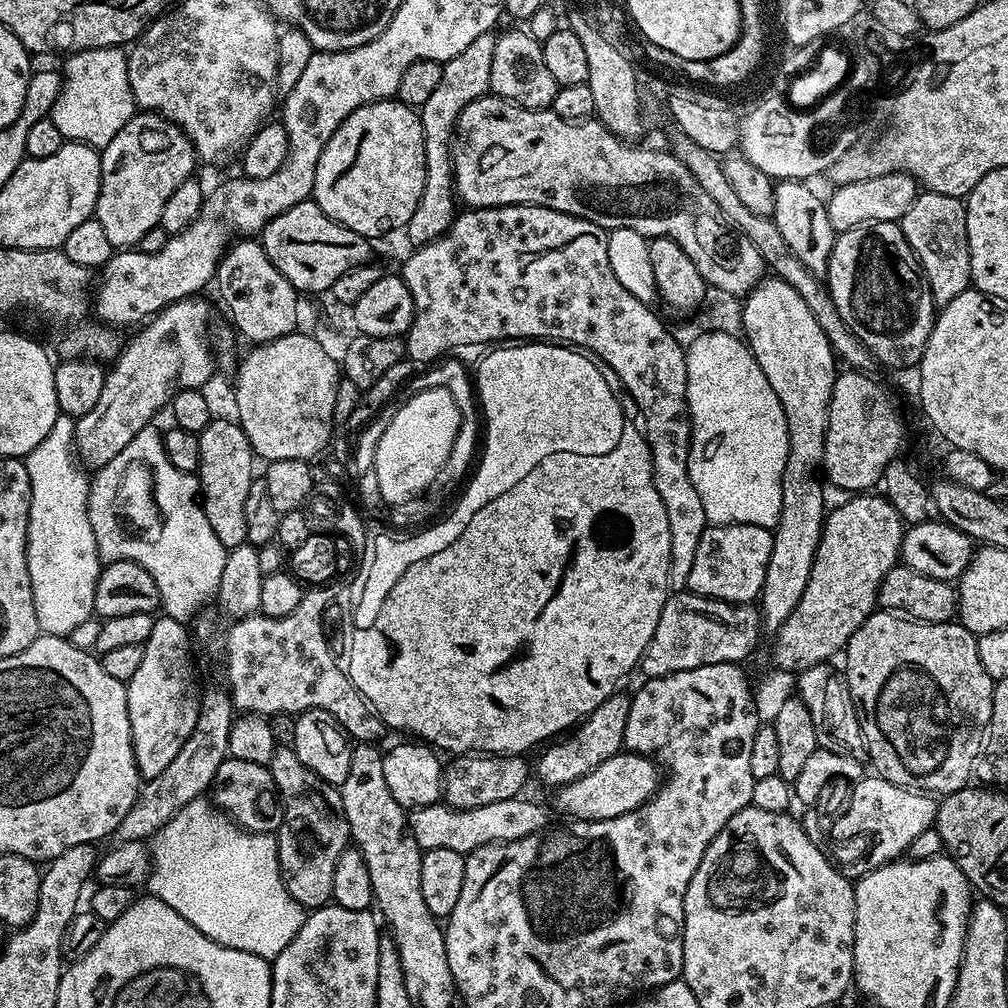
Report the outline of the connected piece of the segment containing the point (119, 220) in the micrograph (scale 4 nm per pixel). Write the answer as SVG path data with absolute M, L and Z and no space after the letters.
M138 112L132 116L100 153L100 188L94 219L102 222L102 230L106 230L106 238L110 238L113 249L128 250L136 246L148 230L159 225L162 206L166 206L176 188L195 173L198 157L183 130L154 112Z

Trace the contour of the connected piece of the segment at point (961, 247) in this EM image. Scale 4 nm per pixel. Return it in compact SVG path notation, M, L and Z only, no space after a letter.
M927 190L921 191L914 198L910 210L899 220L899 226L910 250L918 258L920 268L924 272L926 282L930 286L932 301L937 306L954 302L958 294L962 294L972 284L972 271L970 270L970 250L968 249L968 235L966 234L966 203L959 196L938 194Z

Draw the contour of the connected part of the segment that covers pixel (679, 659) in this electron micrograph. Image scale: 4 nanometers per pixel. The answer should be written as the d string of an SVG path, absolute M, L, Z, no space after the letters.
M682 591L669 595L668 601L662 606L662 614L658 618L658 626L654 626L654 638L650 638L650 642L646 646L646 650L642 654L638 668L639 671L644 671L645 677L651 678L653 676L669 676L675 672L682 670L694 670L698 666L710 666L711 664L740 664L752 652L752 647L756 644L756 639L762 633L762 617L752 604L727 604L721 600L711 600L705 596L698 596L695 592Z

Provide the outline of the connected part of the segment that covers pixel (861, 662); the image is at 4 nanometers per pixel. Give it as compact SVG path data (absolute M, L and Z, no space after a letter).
M873 610L866 618L866 622L862 622L862 626L858 626L858 630L854 630L854 634L848 639L842 659L844 659L845 681L843 680L843 683L846 685L846 695L852 699L856 707L856 716L860 720L860 729L864 735L867 759L872 759L872 764L876 767L873 769L879 775L903 788L914 788L929 794L957 792L959 788L965 787L971 781L968 779L973 779L974 769L982 747L984 730L988 727L994 706L994 694L992 693L994 681L990 678L990 674L986 674L986 669L978 658L976 637L970 630L966 630L959 622L926 624L891 610Z

